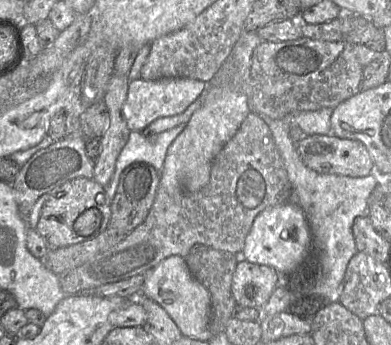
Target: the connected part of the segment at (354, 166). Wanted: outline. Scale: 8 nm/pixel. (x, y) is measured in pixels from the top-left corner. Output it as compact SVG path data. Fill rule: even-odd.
M334 134L306 135L297 142L297 150L305 165L318 173L363 177L375 172L368 149L358 140L343 139Z

